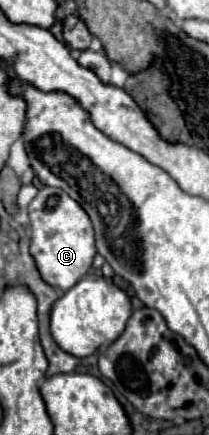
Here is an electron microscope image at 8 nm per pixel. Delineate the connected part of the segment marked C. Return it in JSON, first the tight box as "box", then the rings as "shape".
{"box":[29,188,97,288],"shape":[[[39,188],[37,196],[29,204],[31,220],[31,256],[39,268],[39,274],[47,284],[61,288],[73,288],[93,266],[93,256],[97,254],[93,224],[87,212],[61,188]]]}

